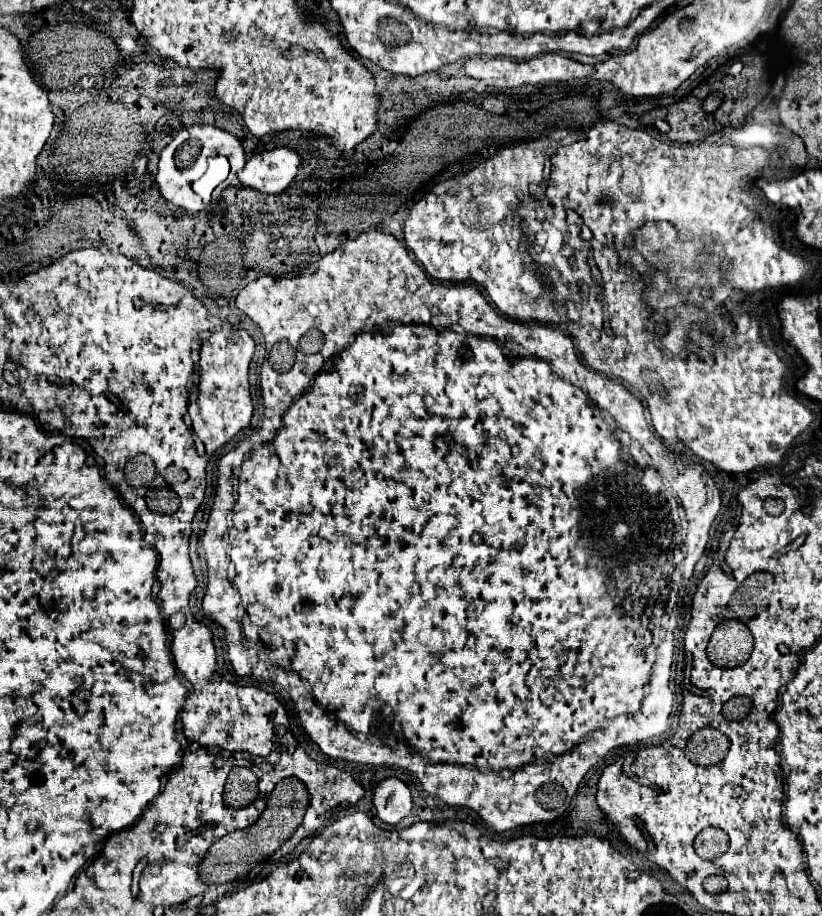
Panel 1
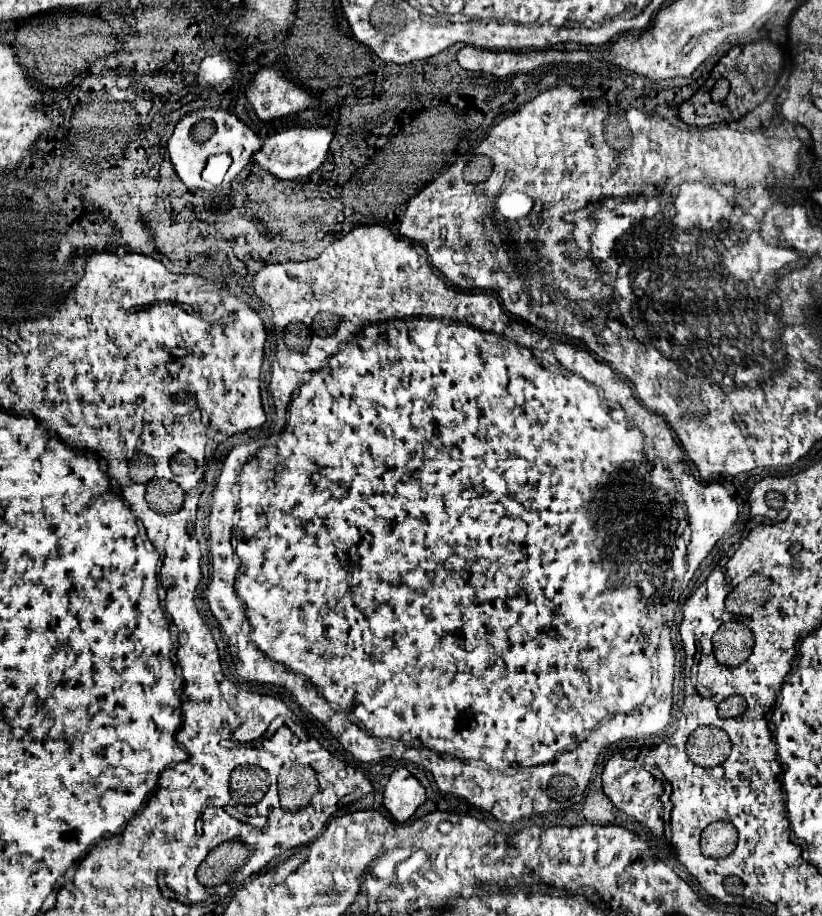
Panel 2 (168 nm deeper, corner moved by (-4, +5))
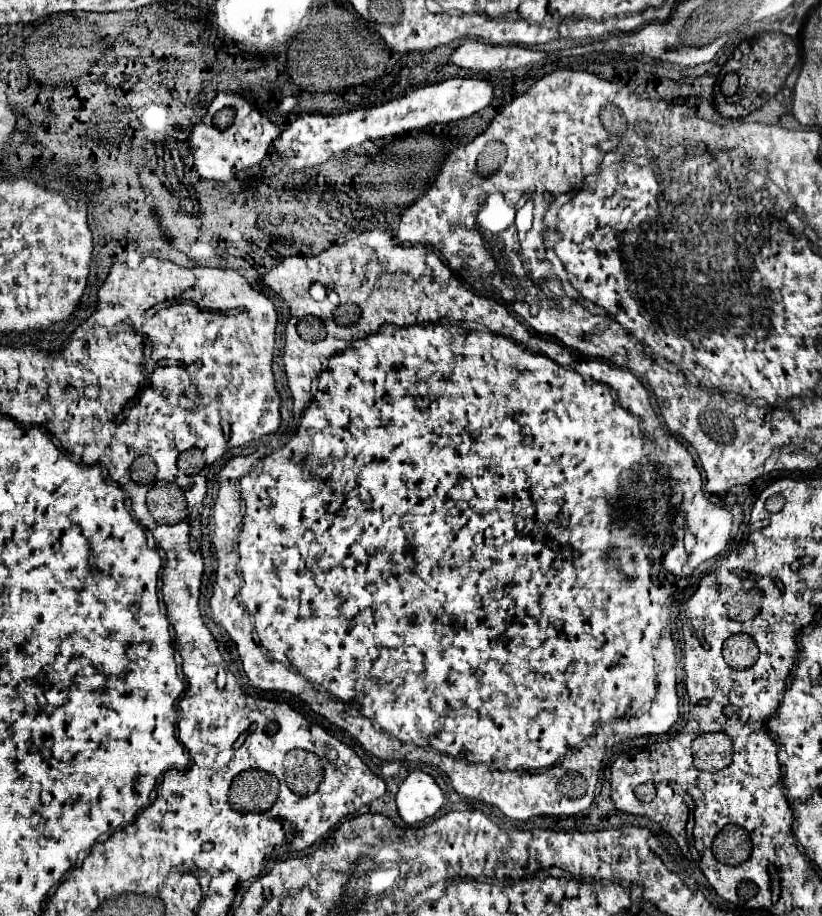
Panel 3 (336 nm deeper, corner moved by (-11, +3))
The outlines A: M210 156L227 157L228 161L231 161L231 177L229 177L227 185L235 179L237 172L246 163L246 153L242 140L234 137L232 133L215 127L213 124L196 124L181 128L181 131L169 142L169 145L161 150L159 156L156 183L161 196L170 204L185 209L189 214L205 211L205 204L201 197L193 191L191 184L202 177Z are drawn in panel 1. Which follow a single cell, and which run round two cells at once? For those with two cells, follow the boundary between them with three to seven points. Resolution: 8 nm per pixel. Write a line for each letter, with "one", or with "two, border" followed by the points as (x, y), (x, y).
A: one

